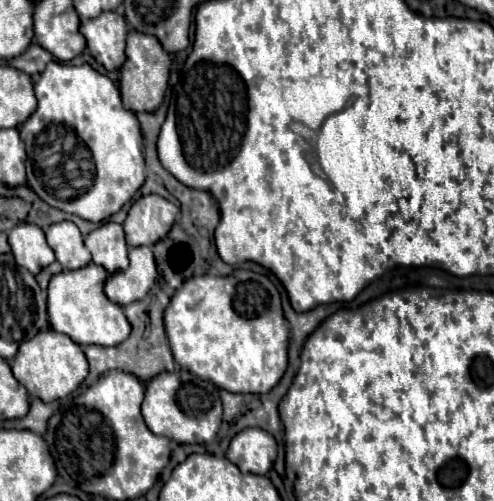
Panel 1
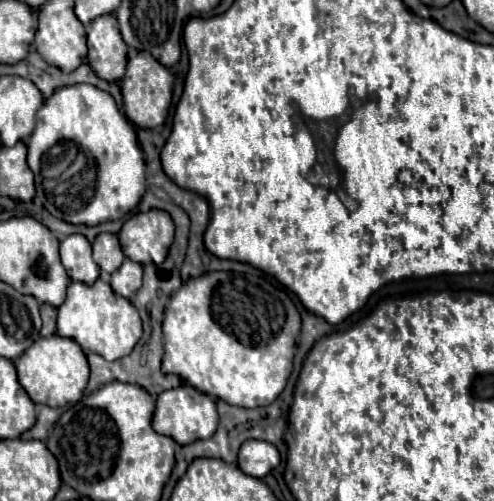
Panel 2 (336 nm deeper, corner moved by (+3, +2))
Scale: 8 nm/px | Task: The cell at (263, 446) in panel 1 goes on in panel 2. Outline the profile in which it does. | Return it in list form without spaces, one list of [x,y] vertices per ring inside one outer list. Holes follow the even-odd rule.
[[[249,440],[241,444],[237,464],[239,468],[255,478],[263,478],[269,474],[277,464],[281,462],[281,456],[277,448],[271,442],[261,442],[261,440]]]

